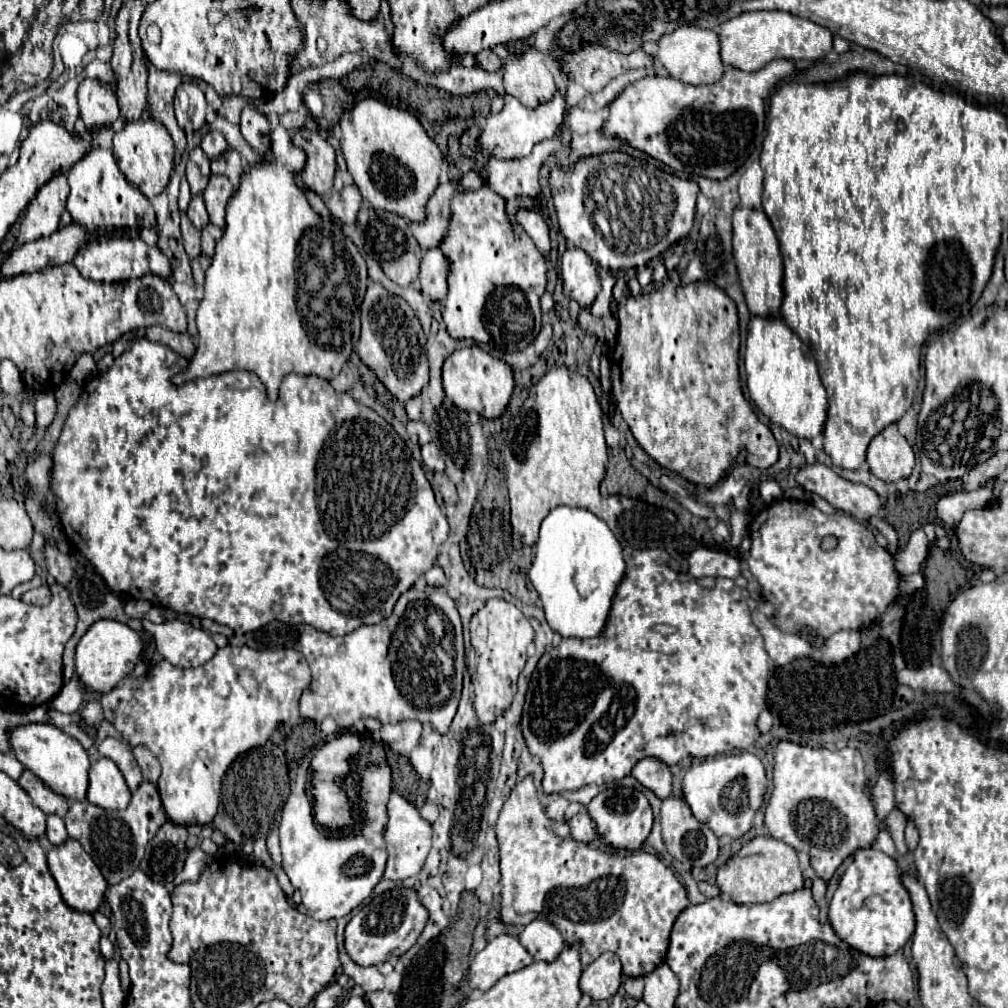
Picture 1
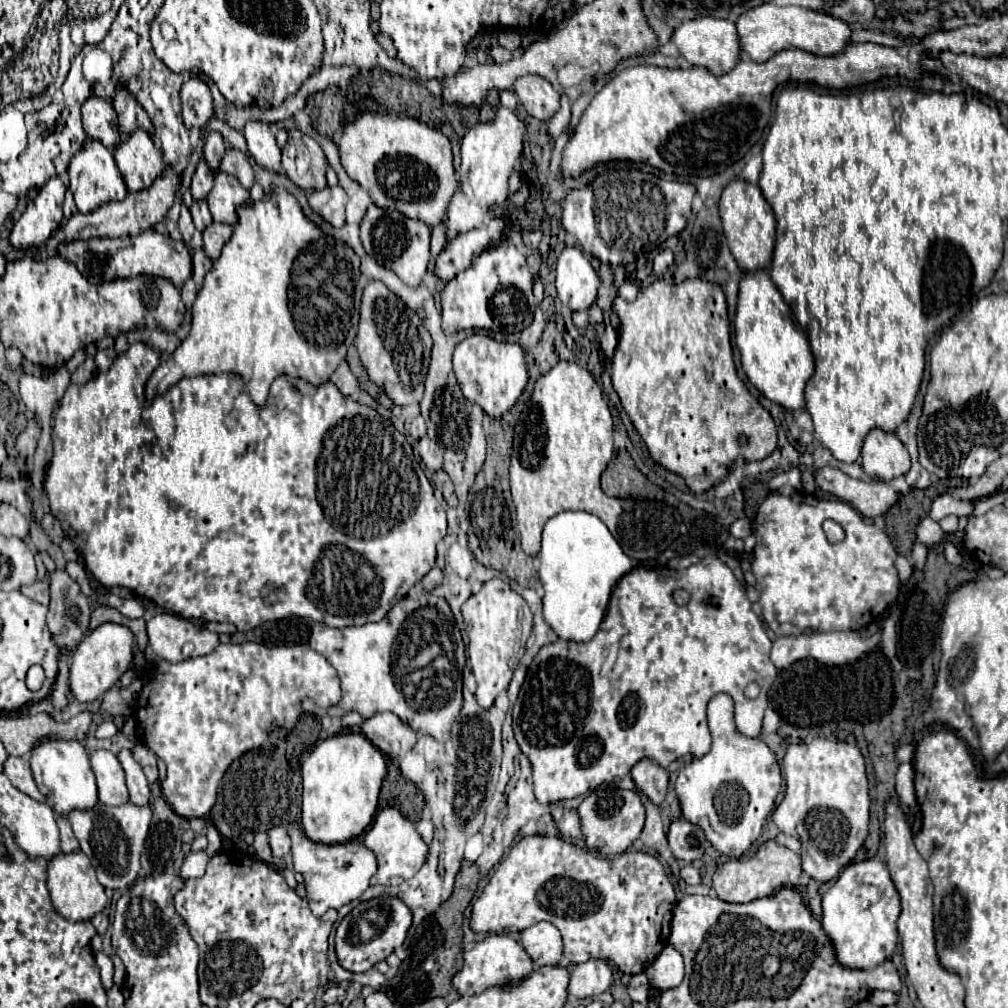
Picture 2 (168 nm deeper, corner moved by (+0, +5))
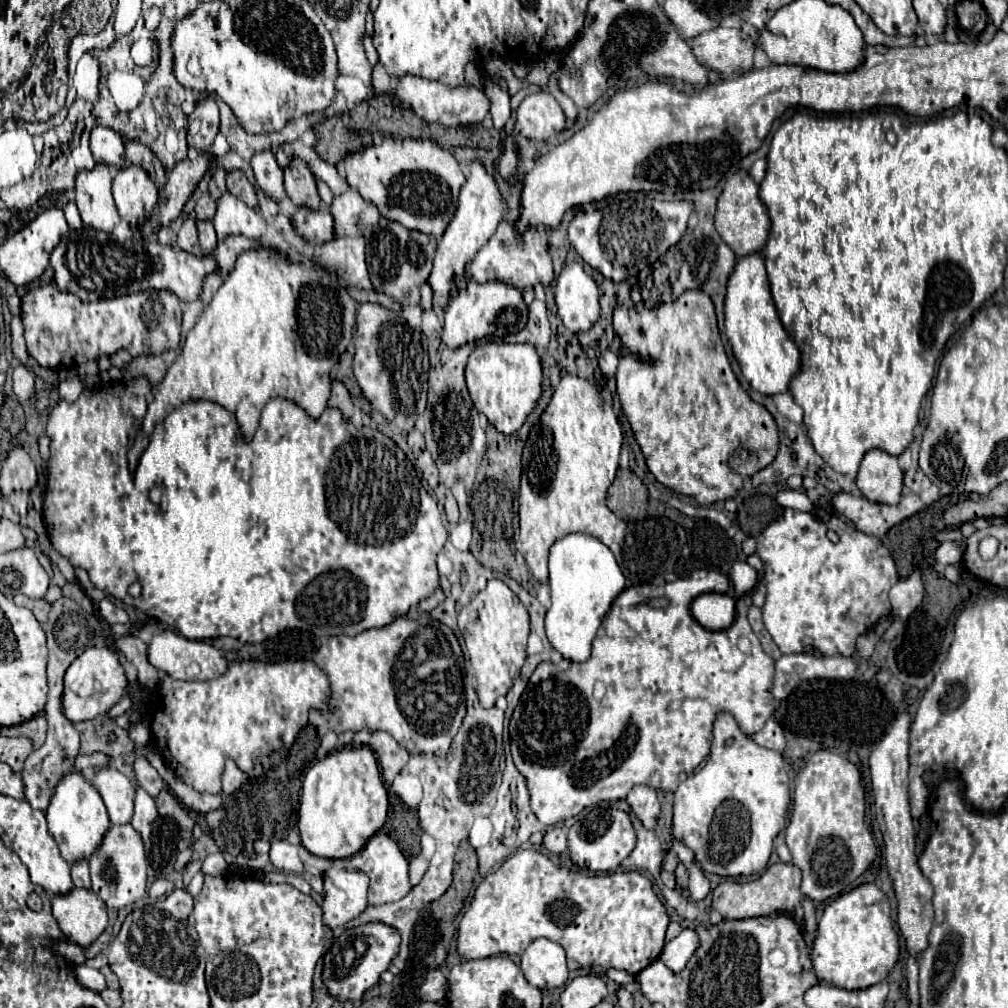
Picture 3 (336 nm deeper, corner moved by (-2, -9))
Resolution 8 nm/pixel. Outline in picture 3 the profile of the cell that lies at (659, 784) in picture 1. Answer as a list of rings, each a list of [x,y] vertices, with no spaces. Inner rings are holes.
[[[645,784],[633,786],[633,790],[627,794],[627,802],[645,828],[655,828],[657,816],[661,812],[659,792],[655,788],[645,786]]]

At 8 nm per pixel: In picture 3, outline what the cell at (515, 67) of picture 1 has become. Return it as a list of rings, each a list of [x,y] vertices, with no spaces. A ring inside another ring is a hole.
[[[535,92],[521,102],[517,110],[515,130],[525,138],[541,142],[555,132],[561,132],[563,128],[563,110],[551,94]]]

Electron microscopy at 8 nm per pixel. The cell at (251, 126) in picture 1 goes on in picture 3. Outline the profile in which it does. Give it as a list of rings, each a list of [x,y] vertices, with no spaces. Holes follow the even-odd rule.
[[[271,150],[255,152],[251,158],[251,168],[257,184],[267,196],[275,200],[281,200],[287,196],[283,190],[283,168],[275,162],[275,156]]]

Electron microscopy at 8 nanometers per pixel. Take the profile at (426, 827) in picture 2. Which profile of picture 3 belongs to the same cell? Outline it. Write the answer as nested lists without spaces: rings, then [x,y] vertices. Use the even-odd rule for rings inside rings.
[[[419,854],[419,856],[415,856],[411,860],[411,884],[413,886],[423,878],[423,874],[427,872],[427,868],[429,868],[429,860],[425,860],[423,854]]]

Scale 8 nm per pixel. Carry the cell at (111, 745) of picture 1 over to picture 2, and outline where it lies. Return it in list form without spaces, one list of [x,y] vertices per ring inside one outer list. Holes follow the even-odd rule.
[[[121,750],[119,752],[119,762],[121,762],[123,770],[125,770],[131,802],[137,804],[137,806],[147,806],[151,802],[151,790],[149,790],[147,778],[145,778],[141,766],[133,760],[129,750]]]

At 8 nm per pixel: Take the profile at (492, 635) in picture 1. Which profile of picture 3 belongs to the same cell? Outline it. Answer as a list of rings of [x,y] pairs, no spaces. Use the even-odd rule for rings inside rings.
[[[489,580],[487,588],[473,596],[473,600],[459,614],[459,628],[469,650],[471,664],[477,678],[477,696],[483,708],[493,708],[499,696],[505,696],[513,684],[513,676],[521,672],[527,657],[529,614],[519,598],[501,580]]]

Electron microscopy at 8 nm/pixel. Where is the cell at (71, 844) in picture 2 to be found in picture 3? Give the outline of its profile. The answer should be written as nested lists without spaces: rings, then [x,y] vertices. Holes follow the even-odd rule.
[[[77,860],[77,862],[71,864],[71,878],[73,878],[73,884],[79,886],[79,888],[89,888],[91,886],[87,860]]]

